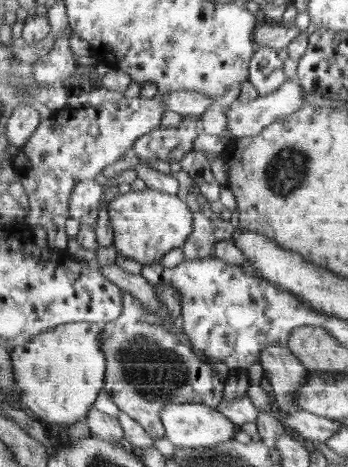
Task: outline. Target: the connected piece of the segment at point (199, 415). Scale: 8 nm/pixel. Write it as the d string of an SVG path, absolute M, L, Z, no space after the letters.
M201 402L172 403L161 414L165 426L166 438L179 448L214 448L236 437L239 427L218 408L212 408Z

